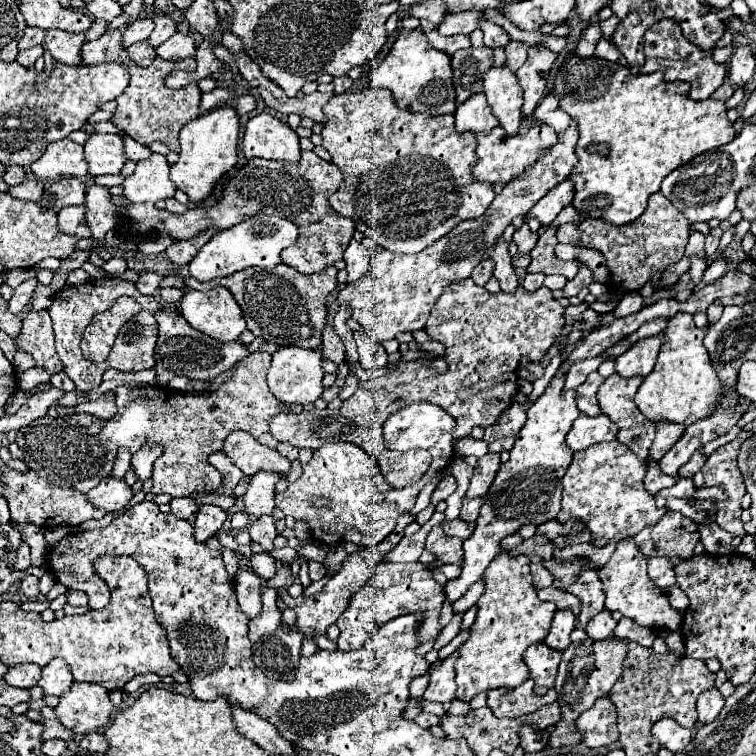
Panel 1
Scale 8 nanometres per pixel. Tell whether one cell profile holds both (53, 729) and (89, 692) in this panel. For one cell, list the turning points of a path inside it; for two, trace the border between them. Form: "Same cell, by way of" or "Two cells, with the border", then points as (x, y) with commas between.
Two cells, with the border (54, 708), (62, 725), (73, 730), (76, 735)

